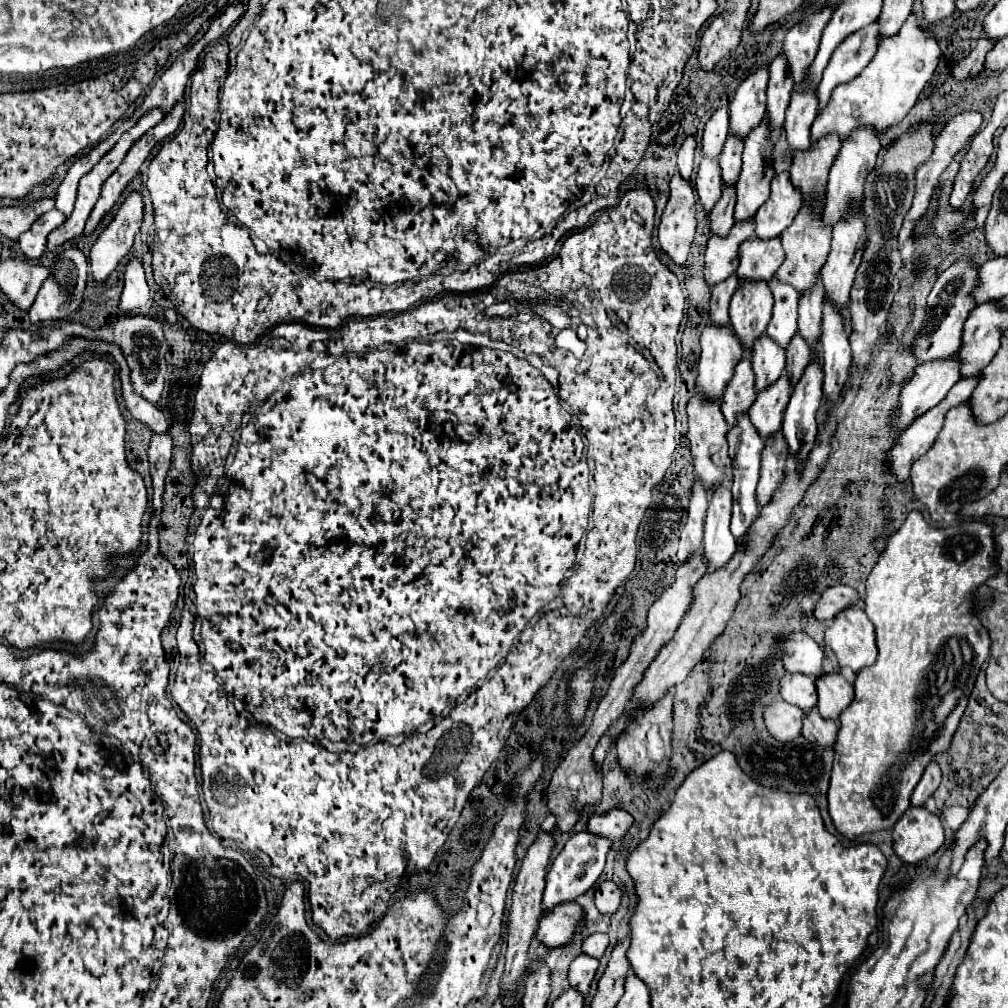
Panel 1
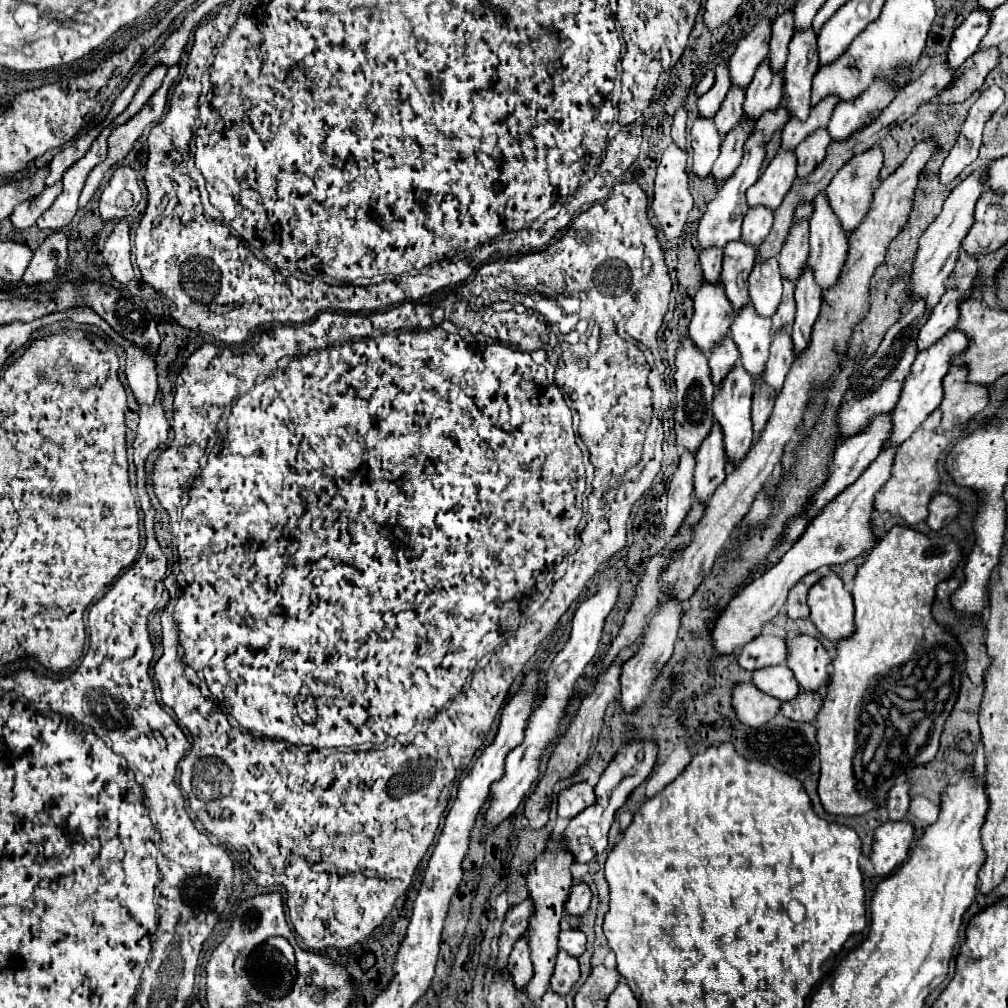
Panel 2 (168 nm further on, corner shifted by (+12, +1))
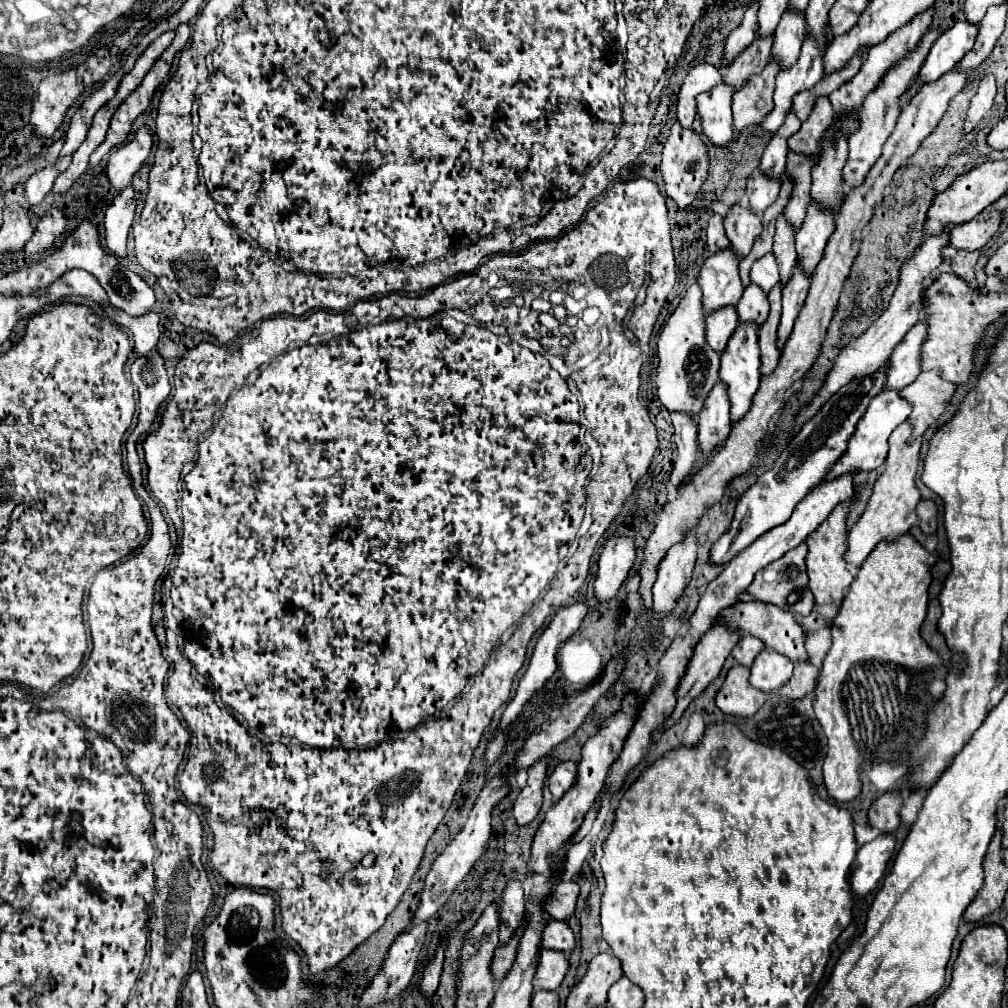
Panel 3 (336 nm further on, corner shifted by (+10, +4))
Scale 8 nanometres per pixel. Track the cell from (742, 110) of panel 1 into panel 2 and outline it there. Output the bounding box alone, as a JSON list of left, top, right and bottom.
[728,20,770,88]

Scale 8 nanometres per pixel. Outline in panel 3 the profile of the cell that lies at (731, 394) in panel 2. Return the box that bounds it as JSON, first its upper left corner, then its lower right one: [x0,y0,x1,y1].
[720,321,760,421]

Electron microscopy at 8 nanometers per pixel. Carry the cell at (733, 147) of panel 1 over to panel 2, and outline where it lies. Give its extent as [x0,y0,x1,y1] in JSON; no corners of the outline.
[714,88,744,136]

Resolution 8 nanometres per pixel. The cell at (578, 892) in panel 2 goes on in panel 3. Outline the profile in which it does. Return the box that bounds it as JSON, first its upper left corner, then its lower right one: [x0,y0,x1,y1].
[546,881,578,921]

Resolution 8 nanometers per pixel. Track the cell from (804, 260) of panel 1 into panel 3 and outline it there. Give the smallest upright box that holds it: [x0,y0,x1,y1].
[788,97,834,155]

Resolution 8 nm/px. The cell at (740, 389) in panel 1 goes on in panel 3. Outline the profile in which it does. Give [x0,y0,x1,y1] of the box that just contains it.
[706,307,738,353]

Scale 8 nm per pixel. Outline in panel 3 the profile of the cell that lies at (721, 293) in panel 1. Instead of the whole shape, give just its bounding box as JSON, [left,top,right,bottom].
[708,213,730,253]

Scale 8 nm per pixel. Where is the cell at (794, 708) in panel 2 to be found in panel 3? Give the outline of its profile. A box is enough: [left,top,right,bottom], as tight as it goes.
[780,661,820,699]

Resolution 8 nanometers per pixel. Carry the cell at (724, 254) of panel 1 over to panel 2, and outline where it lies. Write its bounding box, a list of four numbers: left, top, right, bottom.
[698,106,788,250]

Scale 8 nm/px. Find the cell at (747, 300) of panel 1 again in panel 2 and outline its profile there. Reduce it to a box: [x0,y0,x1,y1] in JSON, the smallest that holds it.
[720,240,756,312]

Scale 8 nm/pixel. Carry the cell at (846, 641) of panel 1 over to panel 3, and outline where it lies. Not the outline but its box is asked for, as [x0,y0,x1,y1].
[806,503,852,605]

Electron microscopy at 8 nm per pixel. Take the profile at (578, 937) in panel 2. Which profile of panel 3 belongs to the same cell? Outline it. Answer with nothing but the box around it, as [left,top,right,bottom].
[540,921,574,951]

